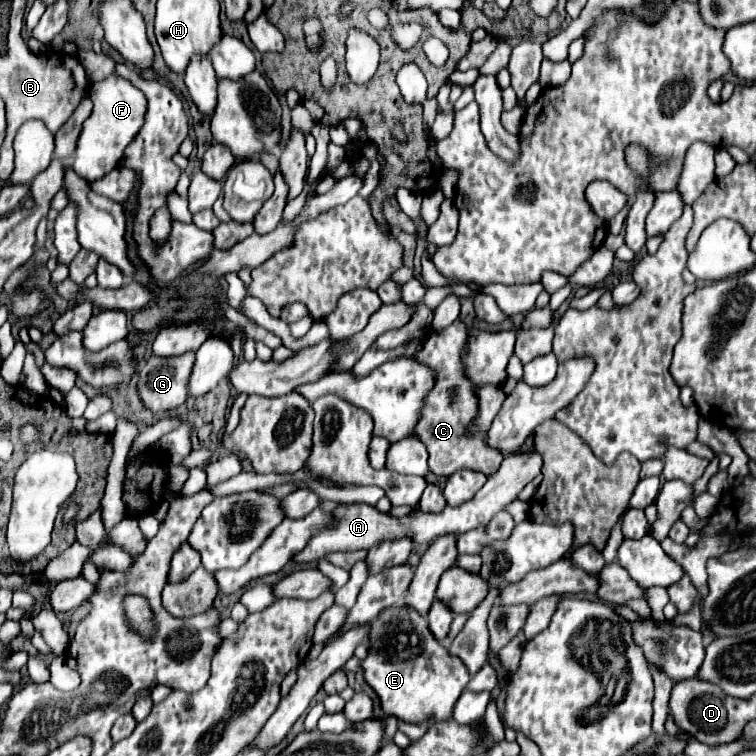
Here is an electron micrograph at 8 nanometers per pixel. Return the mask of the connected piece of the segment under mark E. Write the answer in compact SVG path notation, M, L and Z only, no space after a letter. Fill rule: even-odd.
M410 606L386 608L370 622L368 638L380 638L380 646L370 648L360 666L364 680L380 698L384 714L414 724L430 716L438 720L452 718L452 708L466 688L470 674L462 660L452 656L430 632L428 616L420 616Z

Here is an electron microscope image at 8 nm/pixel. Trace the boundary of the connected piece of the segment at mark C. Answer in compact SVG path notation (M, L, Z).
M456 320L442 332L432 332L416 360L428 362L436 370L436 390L428 396L428 406L424 408L424 420L418 422L416 434L428 448L428 466L436 476L450 476L460 468L482 472L484 476L496 474L502 462L502 452L486 446L482 438L466 438L464 430L478 412L478 398L472 398L472 386L460 374L460 354L464 352L466 324Z

